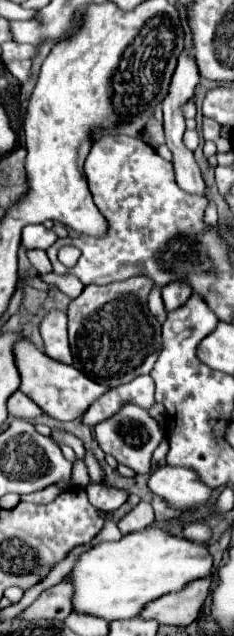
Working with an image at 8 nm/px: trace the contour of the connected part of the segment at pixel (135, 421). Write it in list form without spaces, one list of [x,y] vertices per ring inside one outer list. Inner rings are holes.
[[[125,404],[115,416],[95,426],[95,438],[99,448],[111,454],[119,464],[129,466],[135,474],[147,474],[151,472],[151,456],[163,440],[163,432],[159,424],[143,408],[137,408],[135,404]]]

